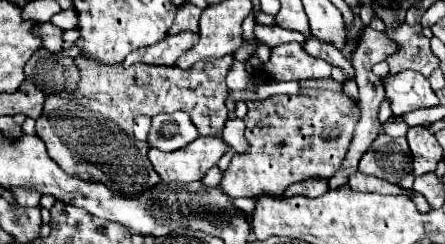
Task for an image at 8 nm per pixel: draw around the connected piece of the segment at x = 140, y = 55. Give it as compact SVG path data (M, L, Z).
M179 32L173 36L165 36L161 42L151 44L151 46L143 46L133 50L125 60L123 66L131 66L135 62L143 62L143 64L157 64L157 66L173 66L175 60L193 46L193 42L197 42L197 34L193 32Z

